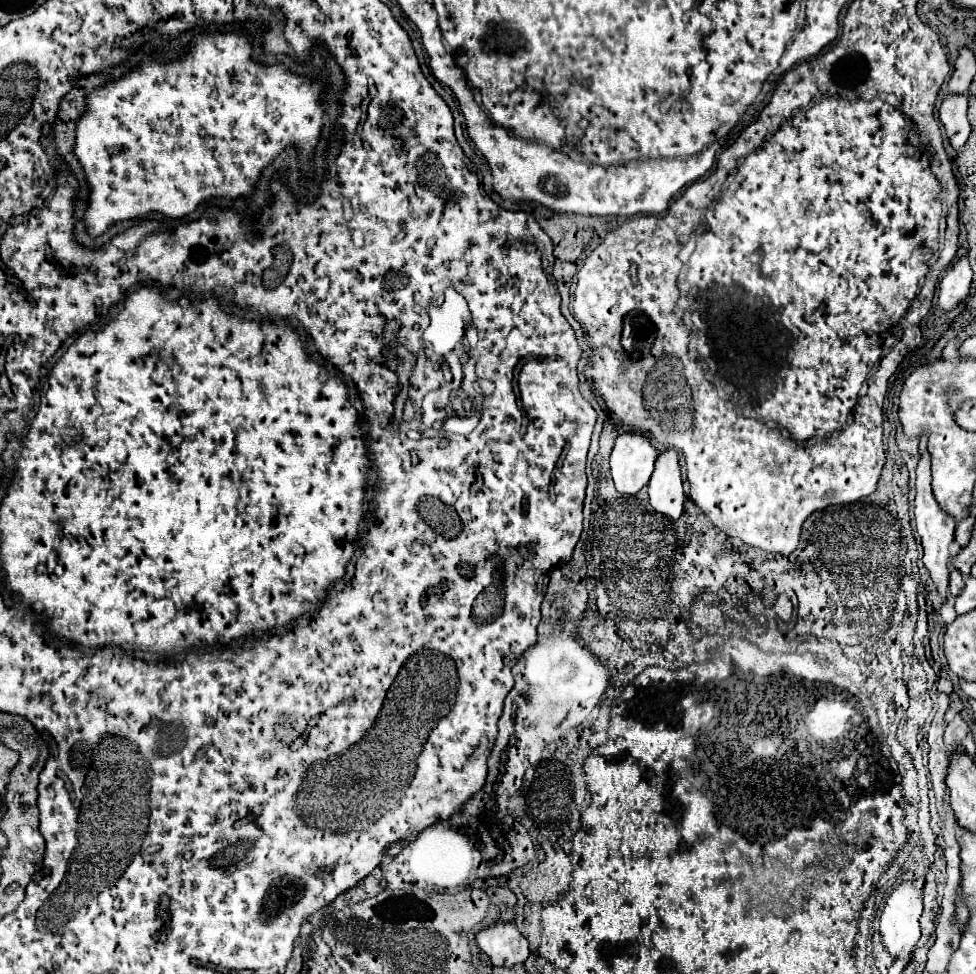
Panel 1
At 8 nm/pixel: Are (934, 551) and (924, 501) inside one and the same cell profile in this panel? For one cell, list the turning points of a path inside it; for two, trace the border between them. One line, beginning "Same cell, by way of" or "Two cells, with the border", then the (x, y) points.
Same cell, by way of (934, 526)

